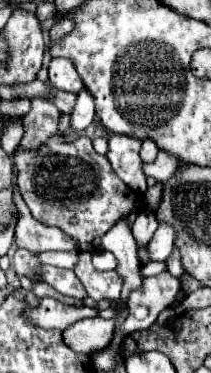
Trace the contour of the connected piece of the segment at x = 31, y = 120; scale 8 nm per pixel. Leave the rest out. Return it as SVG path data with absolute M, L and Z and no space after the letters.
M34 99L30 113L22 117L24 137L20 145L26 149L40 147L50 135L58 133L58 117L60 117L60 111L54 105L42 99Z

